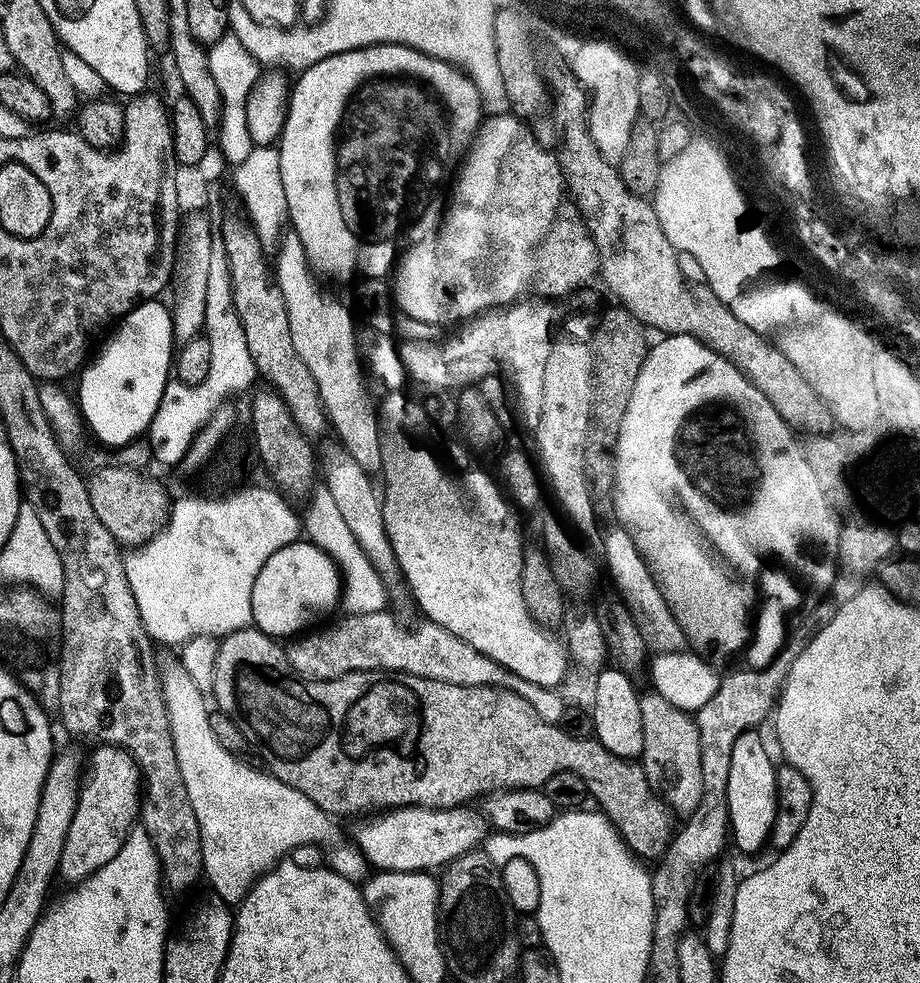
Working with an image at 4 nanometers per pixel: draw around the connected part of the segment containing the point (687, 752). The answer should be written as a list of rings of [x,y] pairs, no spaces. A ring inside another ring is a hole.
[[[651,690],[641,695],[640,709],[642,710],[642,754],[638,760],[646,774],[646,782],[650,782],[657,796],[677,817],[687,818],[696,809],[698,802],[702,802],[702,750],[698,742],[696,721],[689,713],[670,706],[666,698]]]

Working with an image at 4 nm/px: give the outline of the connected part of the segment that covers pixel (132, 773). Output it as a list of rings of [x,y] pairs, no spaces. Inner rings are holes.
[[[111,746],[97,747],[97,752],[92,756],[92,773],[87,773],[80,790],[80,801],[74,810],[74,818],[70,821],[70,828],[66,830],[66,844],[62,846],[62,856],[60,858],[59,879],[69,880],[69,885],[75,886],[87,876],[92,876],[110,858],[122,850],[124,840],[128,833],[132,831],[140,815],[142,803],[142,773],[140,767],[134,762],[134,758],[128,752],[123,752],[121,748]]]

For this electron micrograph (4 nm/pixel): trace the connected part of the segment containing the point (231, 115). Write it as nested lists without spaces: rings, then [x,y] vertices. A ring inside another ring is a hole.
[[[231,32],[224,34],[218,42],[207,49],[210,74],[219,90],[221,112],[218,121],[218,148],[230,166],[241,164],[254,147],[250,132],[246,128],[245,104],[250,90],[260,77],[260,65],[242,46],[242,42]]]

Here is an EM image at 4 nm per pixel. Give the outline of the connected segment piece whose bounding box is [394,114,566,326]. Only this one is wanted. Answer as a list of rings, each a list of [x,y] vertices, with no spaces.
[[[489,115],[481,123],[462,165],[454,203],[439,232],[431,240],[413,247],[395,269],[395,307],[410,318],[443,326],[456,324],[459,320],[468,322],[481,314],[515,305],[521,299],[519,296],[527,288],[533,287],[538,271],[538,257],[549,239],[548,231],[556,220],[560,199],[566,196],[564,169],[561,161],[557,157],[555,160],[552,155],[549,149],[540,145],[527,123],[519,116]]]

